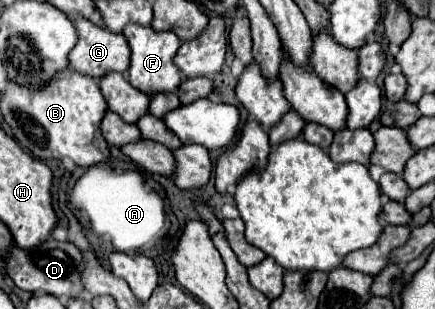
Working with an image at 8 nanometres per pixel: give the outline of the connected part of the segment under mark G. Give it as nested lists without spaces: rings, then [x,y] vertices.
[[[81,16],[75,28],[79,40],[69,54],[71,70],[97,80],[109,72],[125,74],[129,70],[129,46],[123,34],[111,34],[107,28],[99,28]]]

